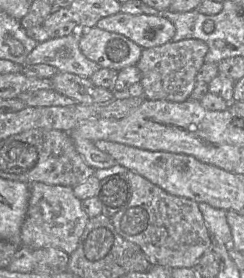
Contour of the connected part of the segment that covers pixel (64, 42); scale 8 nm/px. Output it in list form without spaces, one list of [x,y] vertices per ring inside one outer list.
[[[79,33],[38,43],[25,59],[25,66],[46,64],[61,73],[90,79],[101,67],[88,59],[79,48]]]

